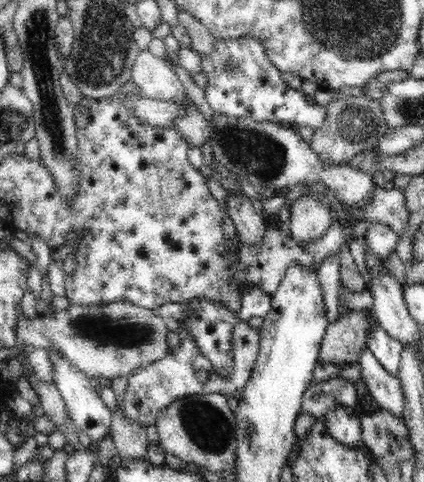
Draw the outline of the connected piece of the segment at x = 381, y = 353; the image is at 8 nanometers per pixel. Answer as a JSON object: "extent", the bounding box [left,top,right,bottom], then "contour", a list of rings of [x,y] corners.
{"extent":[363,308,402,377],"contour":[[[365,308],[363,311],[371,315],[371,322],[369,322],[371,323],[371,328],[369,328],[369,334],[367,334],[367,348],[375,355],[379,364],[381,364],[391,376],[397,377],[399,366],[401,366],[402,344],[398,340],[391,338],[391,336],[381,328],[381,325],[371,310]]]}

